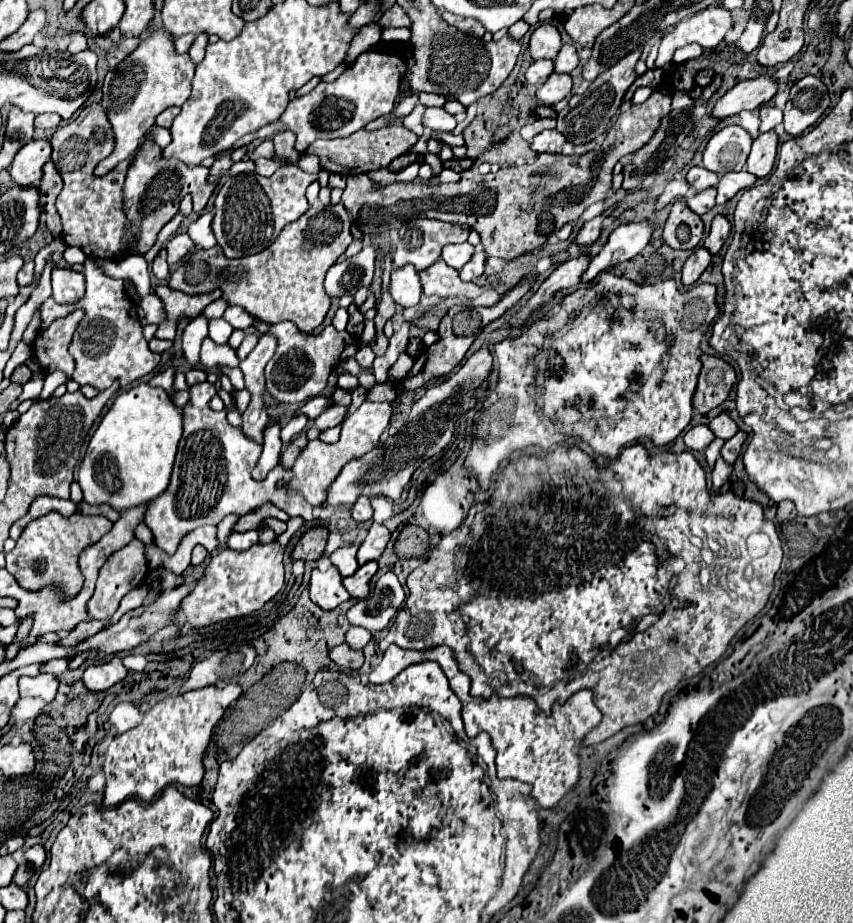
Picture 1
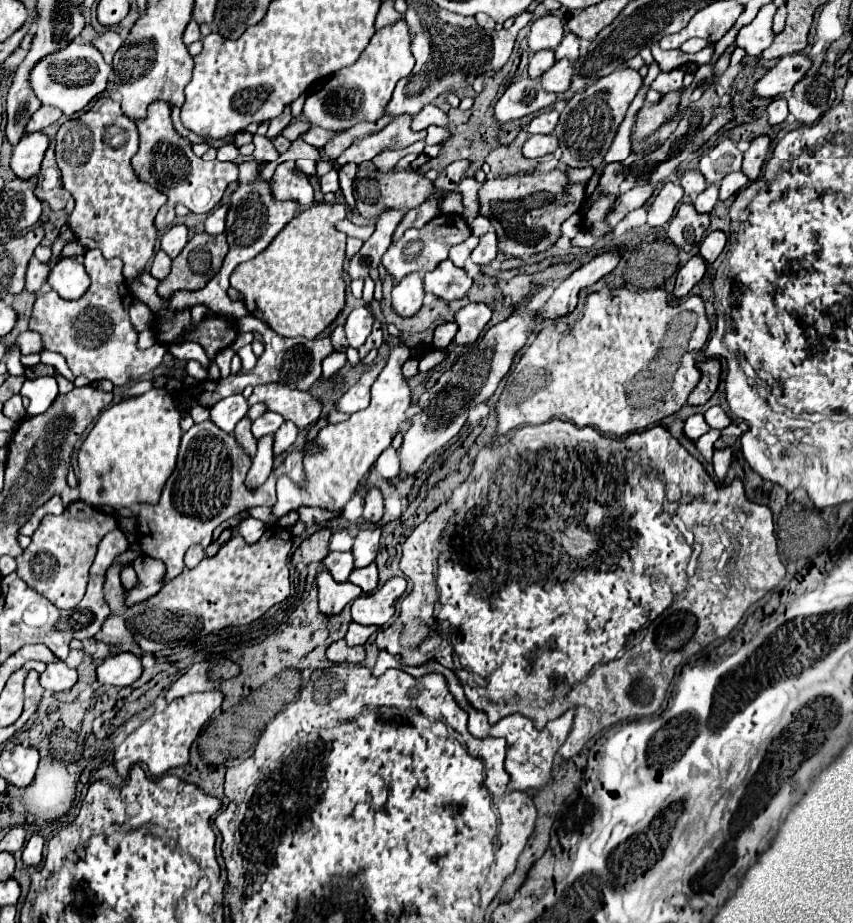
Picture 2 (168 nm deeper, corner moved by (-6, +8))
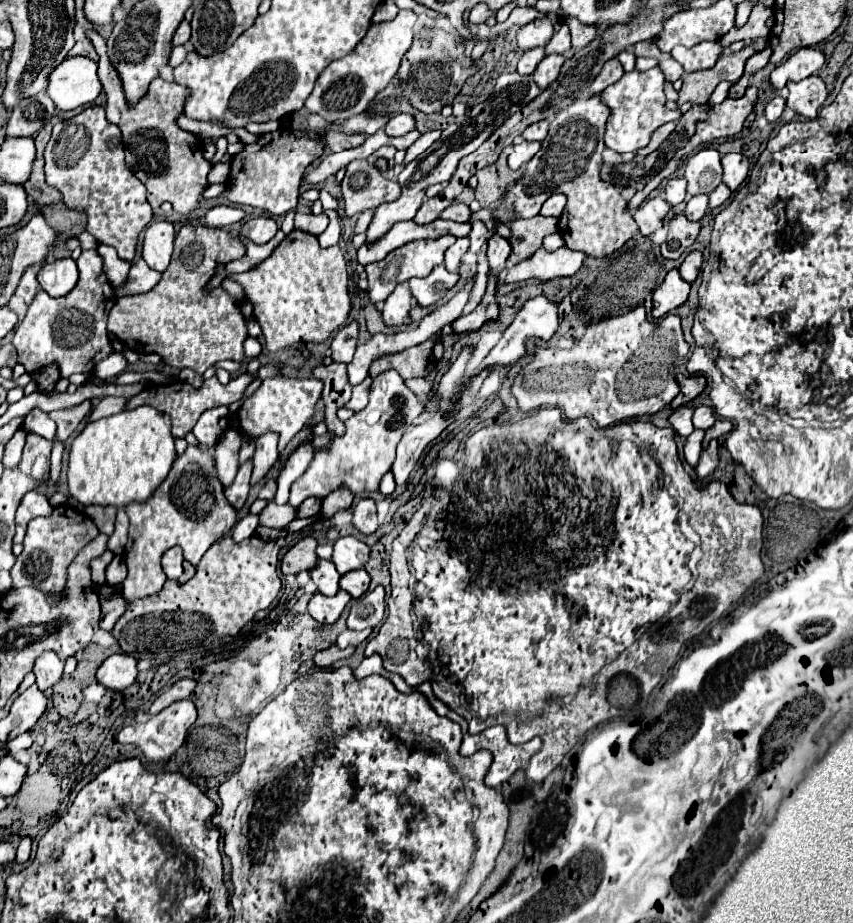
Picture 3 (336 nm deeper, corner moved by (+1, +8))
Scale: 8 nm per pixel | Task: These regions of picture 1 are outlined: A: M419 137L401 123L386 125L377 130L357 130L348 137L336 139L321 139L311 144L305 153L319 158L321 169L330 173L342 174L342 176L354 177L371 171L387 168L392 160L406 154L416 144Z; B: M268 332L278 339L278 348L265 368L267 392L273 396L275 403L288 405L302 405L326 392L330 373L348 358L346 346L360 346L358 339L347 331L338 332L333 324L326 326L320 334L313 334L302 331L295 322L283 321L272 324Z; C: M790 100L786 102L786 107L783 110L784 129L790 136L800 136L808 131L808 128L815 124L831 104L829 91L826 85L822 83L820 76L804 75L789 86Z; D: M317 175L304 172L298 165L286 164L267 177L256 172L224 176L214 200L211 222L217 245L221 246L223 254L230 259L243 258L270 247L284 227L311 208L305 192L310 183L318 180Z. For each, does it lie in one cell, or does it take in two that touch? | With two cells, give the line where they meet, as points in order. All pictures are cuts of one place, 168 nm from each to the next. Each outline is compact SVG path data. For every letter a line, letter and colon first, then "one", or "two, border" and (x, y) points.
A: one
B: one
C: one
D: one

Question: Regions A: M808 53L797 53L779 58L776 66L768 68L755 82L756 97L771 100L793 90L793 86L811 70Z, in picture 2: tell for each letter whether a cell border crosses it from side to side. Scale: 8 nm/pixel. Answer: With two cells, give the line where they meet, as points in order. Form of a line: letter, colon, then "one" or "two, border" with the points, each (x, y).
A: one

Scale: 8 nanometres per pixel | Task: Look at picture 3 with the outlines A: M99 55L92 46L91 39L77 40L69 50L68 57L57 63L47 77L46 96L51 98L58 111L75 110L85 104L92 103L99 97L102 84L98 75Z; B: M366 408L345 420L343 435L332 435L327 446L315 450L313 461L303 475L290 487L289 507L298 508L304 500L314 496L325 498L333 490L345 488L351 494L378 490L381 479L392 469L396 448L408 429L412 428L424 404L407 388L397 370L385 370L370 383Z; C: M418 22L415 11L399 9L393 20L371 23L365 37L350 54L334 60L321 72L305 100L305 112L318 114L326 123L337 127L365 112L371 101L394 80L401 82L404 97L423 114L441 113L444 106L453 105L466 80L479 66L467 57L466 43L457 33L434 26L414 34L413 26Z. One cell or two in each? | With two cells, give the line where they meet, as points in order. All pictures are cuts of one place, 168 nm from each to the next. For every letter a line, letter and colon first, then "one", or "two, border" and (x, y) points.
A: two, border (68, 57), (73, 54), (86, 55), (97, 62)
B: one
C: two, border (414, 34), (412, 42), (399, 64), (395, 79)

